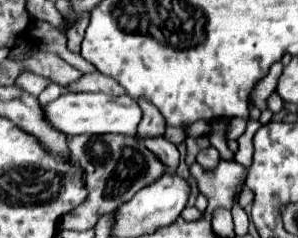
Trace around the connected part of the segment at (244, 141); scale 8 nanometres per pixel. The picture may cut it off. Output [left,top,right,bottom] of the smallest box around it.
[235,121,261,167]

